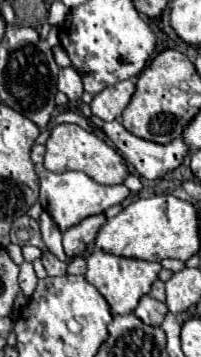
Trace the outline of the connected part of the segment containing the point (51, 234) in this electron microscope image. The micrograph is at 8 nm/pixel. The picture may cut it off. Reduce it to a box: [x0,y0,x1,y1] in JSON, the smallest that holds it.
[40,212,66,260]

